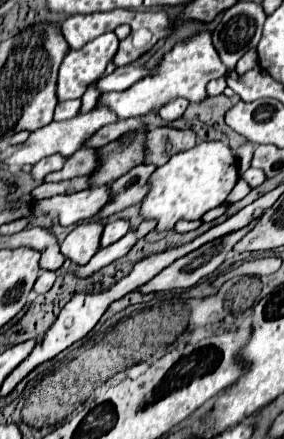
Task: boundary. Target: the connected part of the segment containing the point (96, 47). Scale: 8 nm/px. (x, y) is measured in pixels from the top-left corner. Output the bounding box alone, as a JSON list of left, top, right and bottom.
[58,32,118,100]

